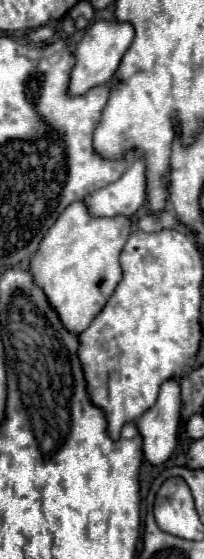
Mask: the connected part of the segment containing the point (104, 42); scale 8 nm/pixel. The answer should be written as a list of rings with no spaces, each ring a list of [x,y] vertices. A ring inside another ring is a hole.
[[[97,20],[93,22],[83,40],[77,44],[75,48],[75,68],[73,68],[73,78],[71,78],[71,94],[85,94],[89,88],[99,86],[99,84],[107,84],[111,82],[113,74],[117,72],[123,54],[127,52],[127,48],[131,46],[135,36],[135,30],[129,22],[117,22],[117,20]]]

